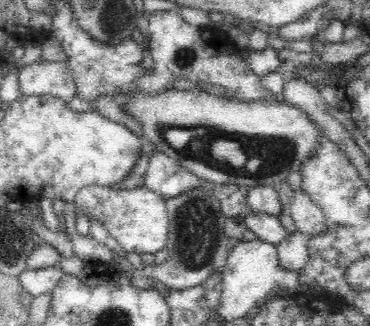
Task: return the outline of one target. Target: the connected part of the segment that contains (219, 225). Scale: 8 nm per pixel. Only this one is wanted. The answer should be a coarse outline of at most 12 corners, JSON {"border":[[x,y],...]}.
{"border":[[195,187],[166,200],[169,260],[141,276],[183,290],[227,265],[220,201]]}

